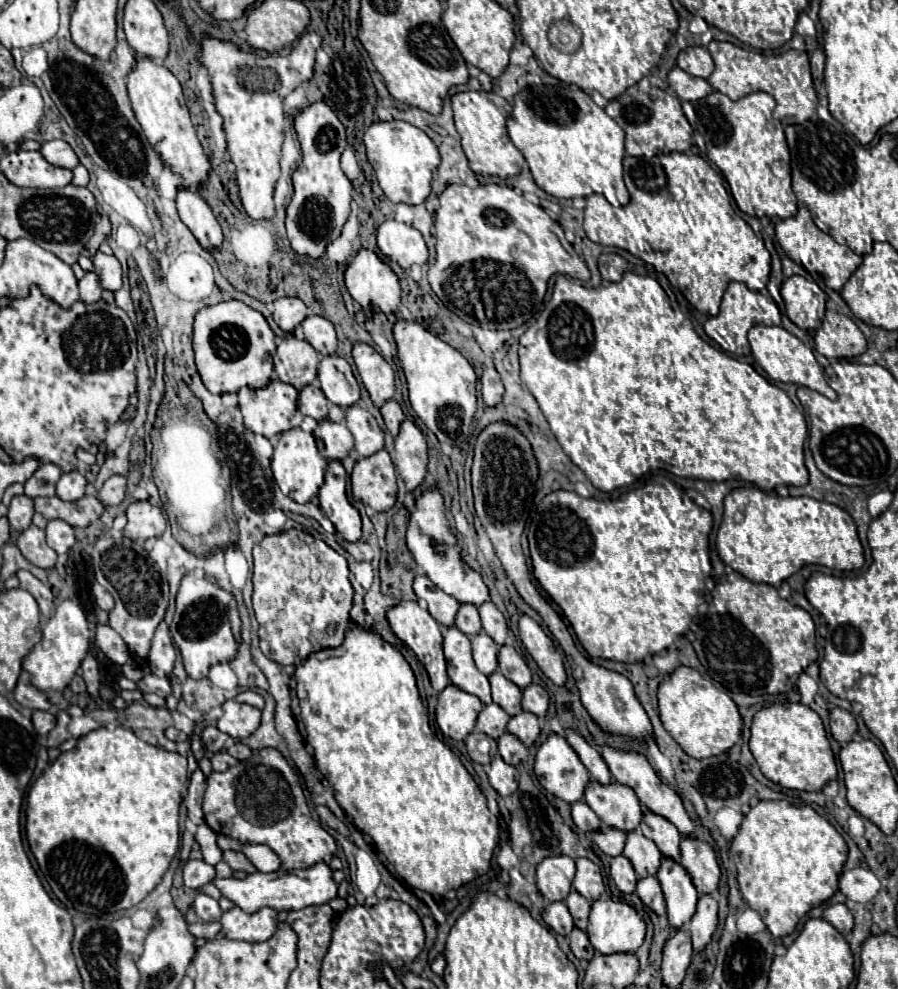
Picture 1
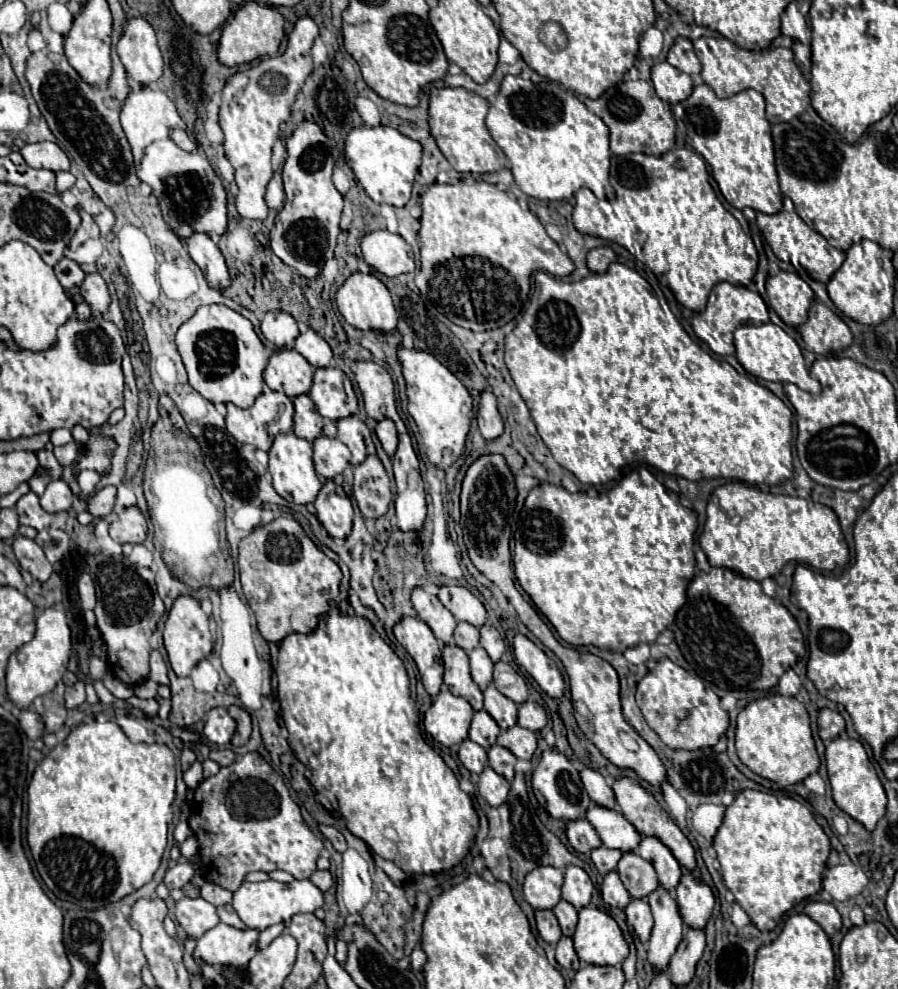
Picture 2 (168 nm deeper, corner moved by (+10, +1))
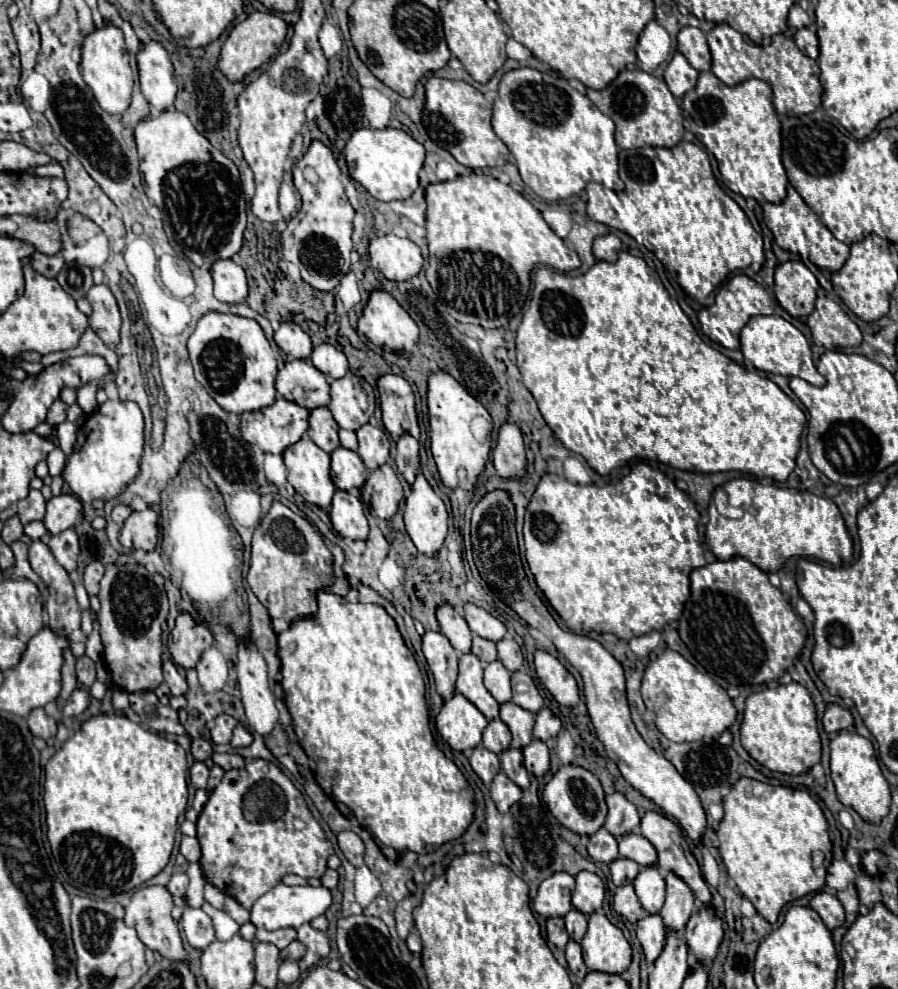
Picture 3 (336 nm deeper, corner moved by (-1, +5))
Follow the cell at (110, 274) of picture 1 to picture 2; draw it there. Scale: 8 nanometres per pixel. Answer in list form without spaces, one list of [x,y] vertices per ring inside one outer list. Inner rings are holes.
[[[97,272],[85,276],[85,282],[81,286],[81,296],[91,306],[91,318],[105,314],[109,310],[111,300],[109,300],[107,284],[103,282],[103,278]]]

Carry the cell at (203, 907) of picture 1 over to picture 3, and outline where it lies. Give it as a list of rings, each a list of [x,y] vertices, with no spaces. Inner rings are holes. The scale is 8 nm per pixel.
[[[188,906],[182,914],[182,926],[184,926],[186,940],[196,950],[204,950],[216,938],[212,918],[202,908],[190,908]]]

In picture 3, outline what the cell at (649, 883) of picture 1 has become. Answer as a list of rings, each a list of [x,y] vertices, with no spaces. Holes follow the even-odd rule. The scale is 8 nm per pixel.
[[[646,914],[644,918],[640,918],[636,922],[636,938],[644,948],[648,964],[654,964],[654,960],[660,956],[664,948],[666,938],[666,928],[660,914]]]

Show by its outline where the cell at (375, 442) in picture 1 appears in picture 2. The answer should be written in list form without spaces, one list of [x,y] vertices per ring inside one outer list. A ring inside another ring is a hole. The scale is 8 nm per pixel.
[[[357,416],[339,420],[337,428],[339,428],[337,438],[345,442],[345,446],[351,450],[351,466],[361,464],[369,456],[365,440],[371,440],[371,430]]]

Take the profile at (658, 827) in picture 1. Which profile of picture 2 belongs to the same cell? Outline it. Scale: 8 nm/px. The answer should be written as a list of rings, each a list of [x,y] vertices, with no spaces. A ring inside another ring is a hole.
[[[643,836],[641,844],[637,848],[637,854],[653,864],[653,868],[659,876],[661,888],[665,888],[669,892],[673,892],[677,888],[677,882],[681,878],[681,866],[667,846],[663,846],[657,838]]]

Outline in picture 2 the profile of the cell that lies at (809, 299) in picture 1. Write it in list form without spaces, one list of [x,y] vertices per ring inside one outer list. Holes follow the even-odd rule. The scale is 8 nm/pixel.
[[[779,272],[767,278],[767,304],[789,326],[801,326],[807,320],[813,296],[809,284],[793,272]]]

